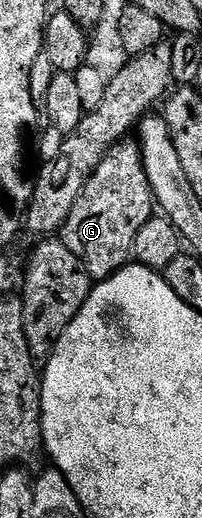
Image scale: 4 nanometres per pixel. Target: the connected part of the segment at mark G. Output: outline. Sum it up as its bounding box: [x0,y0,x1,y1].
[60,139,156,278]

